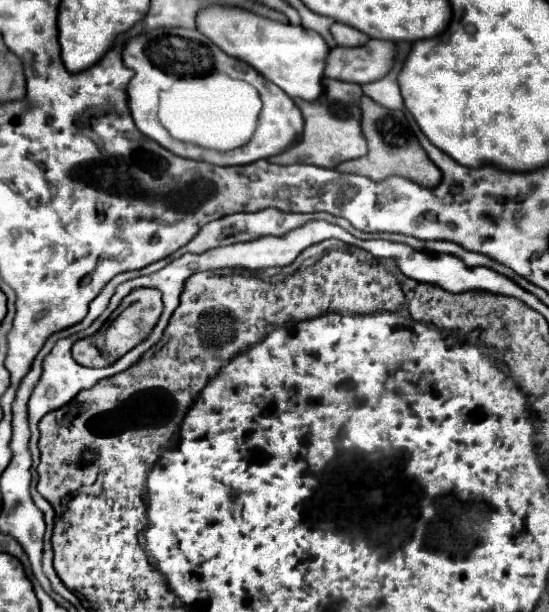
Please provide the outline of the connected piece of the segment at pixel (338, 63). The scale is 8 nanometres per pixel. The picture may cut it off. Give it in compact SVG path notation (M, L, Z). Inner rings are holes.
M368 40L358 48L336 46L328 52L324 76L354 84L376 82L390 72L394 58L396 46L386 40Z

